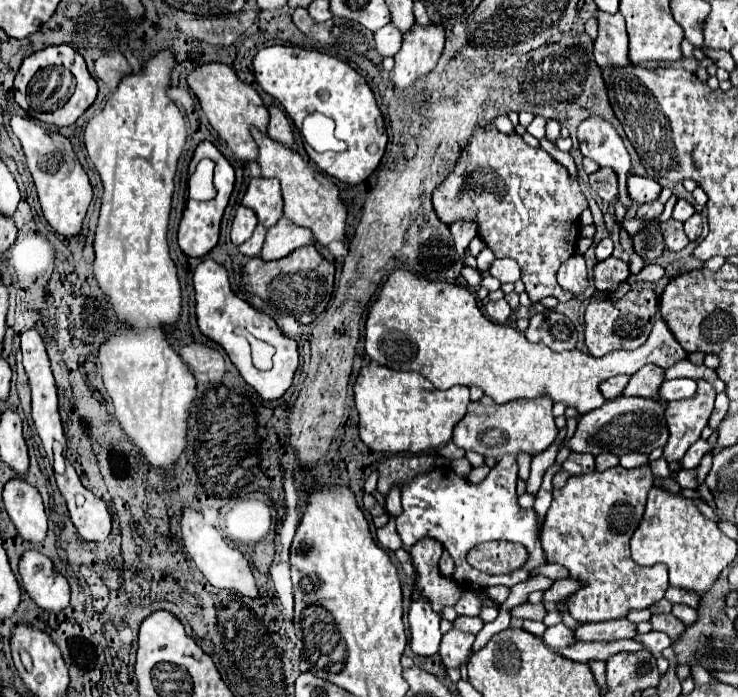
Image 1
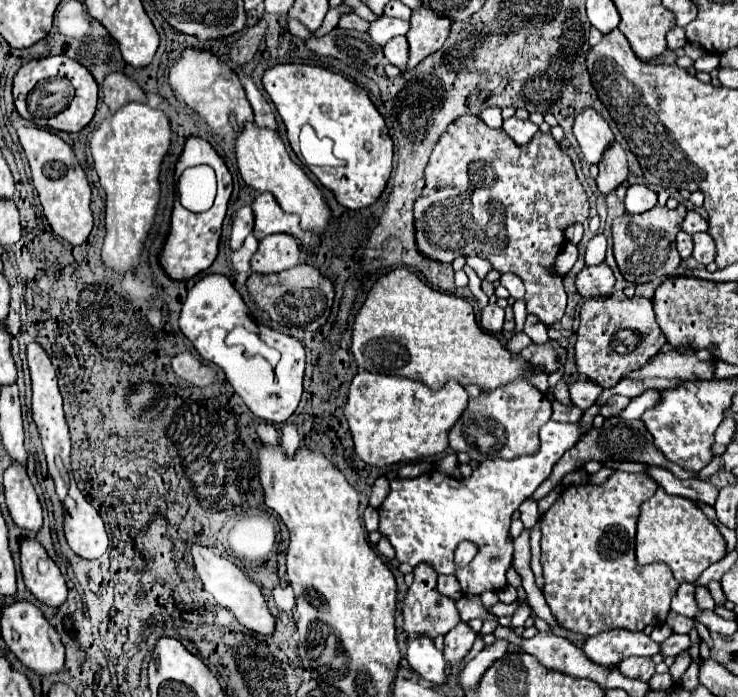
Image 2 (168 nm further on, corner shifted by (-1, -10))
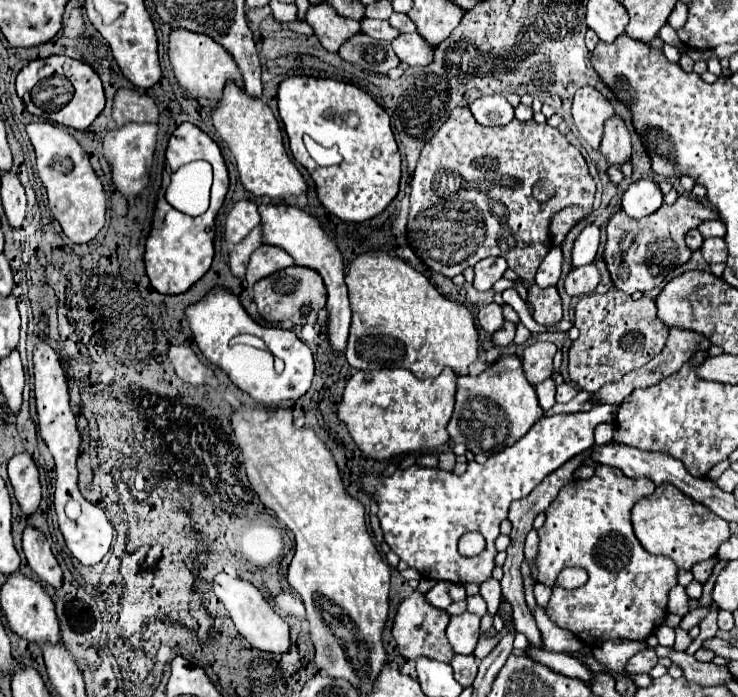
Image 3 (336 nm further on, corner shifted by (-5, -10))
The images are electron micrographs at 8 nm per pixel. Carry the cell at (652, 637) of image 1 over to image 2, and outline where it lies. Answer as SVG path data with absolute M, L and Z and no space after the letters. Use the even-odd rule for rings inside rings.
M673 634L671 638L667 638L661 644L661 654L663 656L677 656L683 650L689 650L689 648L691 648L691 640L689 640L687 634Z

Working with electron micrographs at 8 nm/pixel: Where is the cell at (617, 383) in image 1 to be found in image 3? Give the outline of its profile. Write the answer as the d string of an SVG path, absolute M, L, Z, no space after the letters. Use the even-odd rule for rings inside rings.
M561 384L557 386L557 402L569 402L571 398L575 398L579 394L579 390L571 384Z

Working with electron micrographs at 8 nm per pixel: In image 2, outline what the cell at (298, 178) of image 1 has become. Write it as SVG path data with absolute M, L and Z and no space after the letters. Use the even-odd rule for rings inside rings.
M231 116L231 126L237 132L235 136L235 156L237 156L237 168L247 186L251 186L257 192L271 192L277 200L277 204L289 212L297 214L301 218L301 228L311 230L315 234L323 234L331 212L329 206L321 194L321 190L313 184L313 180L289 158L283 140L279 134L271 128L259 128L255 122L247 122L243 130L235 124L235 118Z

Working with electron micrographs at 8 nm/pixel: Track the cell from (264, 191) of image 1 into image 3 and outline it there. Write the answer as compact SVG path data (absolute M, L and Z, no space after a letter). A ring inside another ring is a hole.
M259 204L261 214L261 228L263 228L263 242L273 244L279 248L285 248L295 264L313 268L321 274L325 286L327 286L327 310L329 310L329 342L333 350L345 350L347 336L349 336L349 322L351 322L351 308L349 308L349 296L345 286L345 272L343 272L343 258L335 246L319 226L317 218L307 214L305 210L297 206L287 204Z

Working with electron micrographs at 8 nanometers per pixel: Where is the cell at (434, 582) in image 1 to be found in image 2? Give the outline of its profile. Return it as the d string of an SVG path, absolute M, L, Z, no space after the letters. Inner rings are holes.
M419 564L415 568L415 580L409 586L409 592L403 600L403 630L407 634L407 638L417 638L417 636L427 636L431 640L435 640L437 636L447 634L455 624L461 622L459 612L455 608L455 602L449 600L447 596L437 594L437 572L433 572L433 568L429 568L427 564Z

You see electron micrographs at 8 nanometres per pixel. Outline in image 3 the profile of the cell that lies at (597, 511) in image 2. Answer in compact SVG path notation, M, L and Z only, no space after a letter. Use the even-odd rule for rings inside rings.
M597 466L593 478L589 480L573 480L565 484L553 504L545 510L547 520L539 528L539 582L553 590L553 596L547 606L547 616L559 628L571 630L585 646L597 648L605 640L613 638L629 638L629 640L645 640L649 638L667 616L669 590L677 586L677 566L673 560L665 556L651 556L643 550L637 536L631 528L631 508L641 498L647 498L655 492L655 486L649 478L627 478L619 468ZM567 566L579 566L587 570L589 580L585 586L575 590L565 590L555 586L559 572Z

